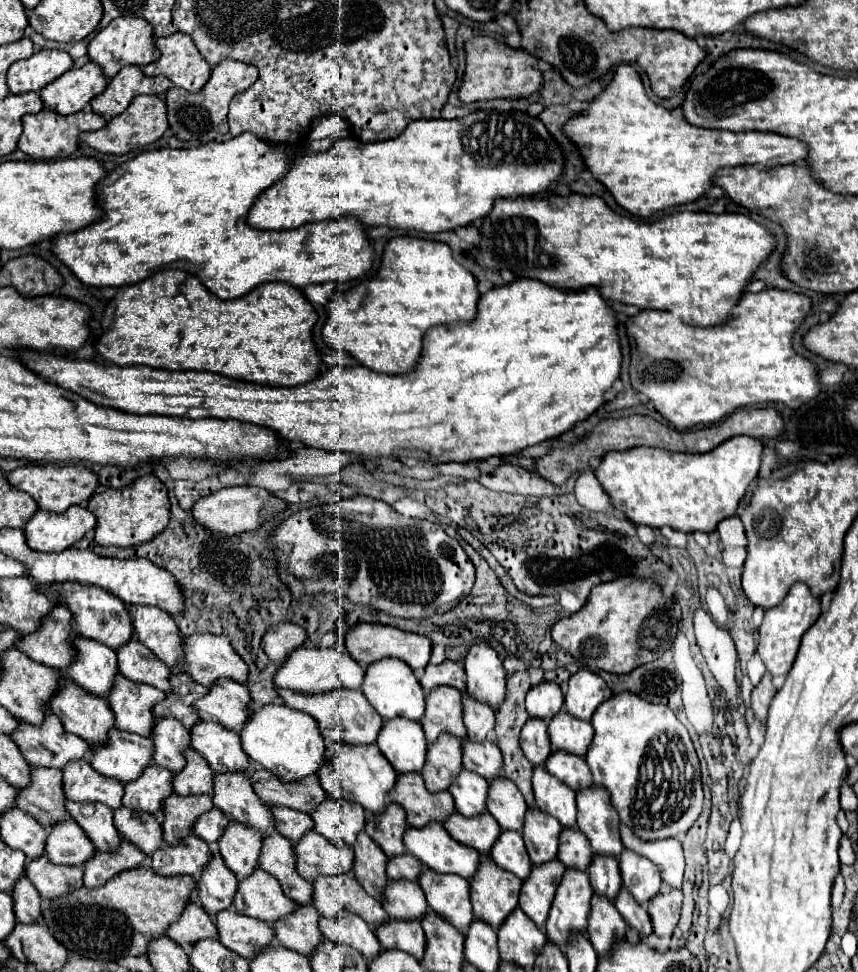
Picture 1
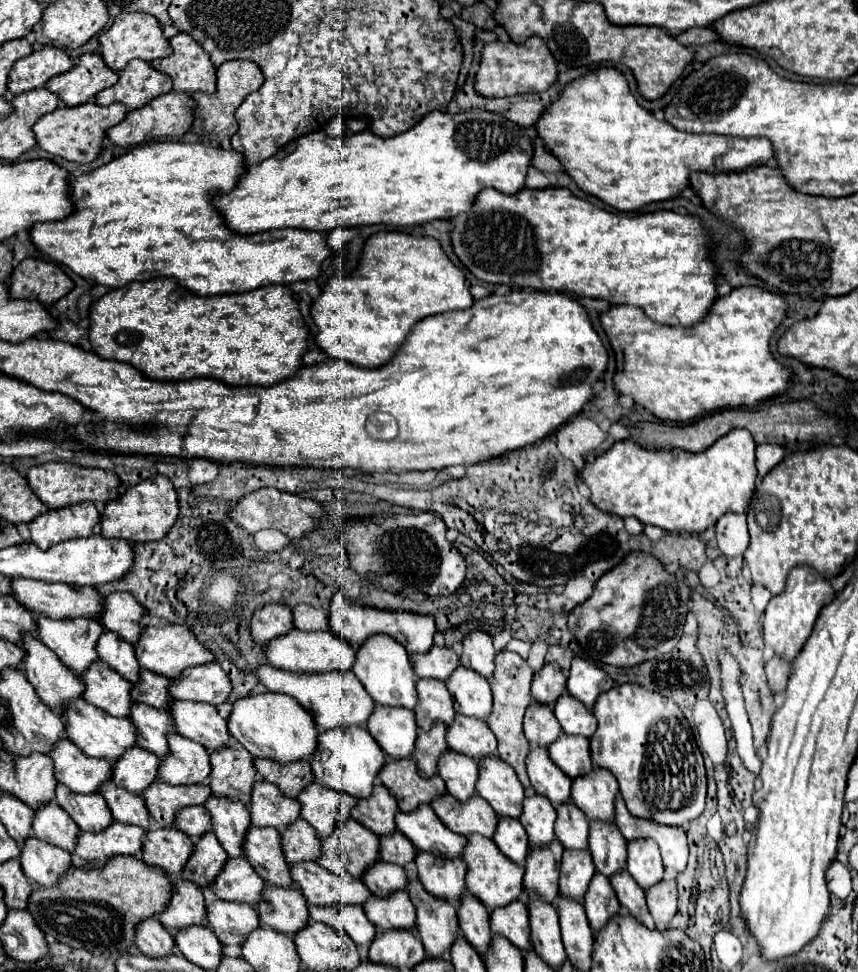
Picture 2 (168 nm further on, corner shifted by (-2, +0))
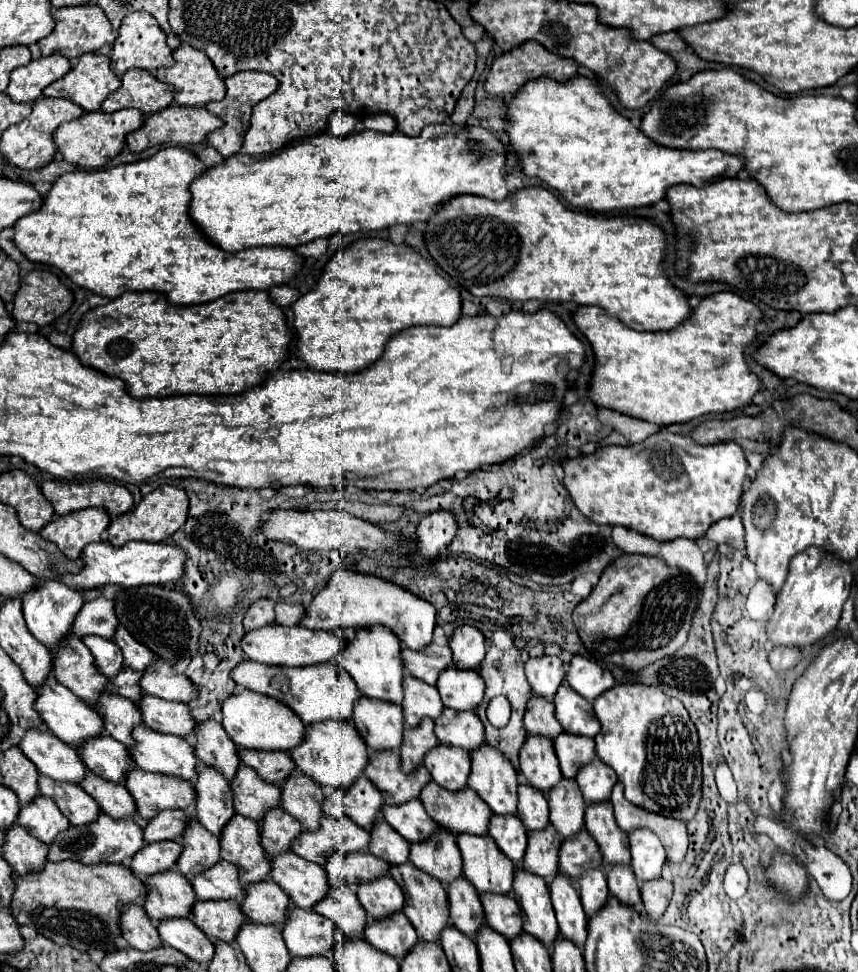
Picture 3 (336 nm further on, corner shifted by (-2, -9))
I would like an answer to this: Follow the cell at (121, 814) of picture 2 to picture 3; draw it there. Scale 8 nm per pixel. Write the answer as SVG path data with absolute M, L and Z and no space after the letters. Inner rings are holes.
M87 771L79 785L99 803L101 811L111 817L129 817L135 813L135 801L123 783L115 785L113 781L103 781L101 777L95 777L95 773Z

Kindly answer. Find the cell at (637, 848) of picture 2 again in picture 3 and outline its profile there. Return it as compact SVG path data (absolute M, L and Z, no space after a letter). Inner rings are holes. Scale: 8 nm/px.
M635 829L635 833L629 833L631 843L631 867L637 875L637 881L651 881L655 877L661 877L661 867L665 863L665 849L659 837L651 833L649 829Z

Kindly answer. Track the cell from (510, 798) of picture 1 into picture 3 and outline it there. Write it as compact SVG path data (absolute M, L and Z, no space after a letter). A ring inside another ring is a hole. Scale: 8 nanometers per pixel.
M483 745L479 753L471 753L471 777L467 783L497 815L517 811L517 773L515 767L495 753L489 745Z

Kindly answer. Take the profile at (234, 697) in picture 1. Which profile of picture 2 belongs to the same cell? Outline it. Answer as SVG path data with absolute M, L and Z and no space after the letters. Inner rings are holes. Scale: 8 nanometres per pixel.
M203 664L189 668L183 678L173 680L171 696L175 700L191 700L205 702L211 706L219 706L231 694L231 680L227 680L223 668L219 664Z

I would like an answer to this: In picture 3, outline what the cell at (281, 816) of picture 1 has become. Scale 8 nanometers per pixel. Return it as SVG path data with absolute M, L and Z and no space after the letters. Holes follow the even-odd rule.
M239 765L231 779L231 791L235 799L235 811L249 819L263 819L263 815L281 803L281 789L263 781L251 767Z

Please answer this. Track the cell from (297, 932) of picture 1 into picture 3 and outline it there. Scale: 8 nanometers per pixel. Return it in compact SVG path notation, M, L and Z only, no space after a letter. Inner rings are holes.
M265 879L245 887L245 899L241 903L241 909L243 909L243 915L249 917L249 921L265 923L265 925L283 925L287 917L287 909L289 909L289 897L271 879Z

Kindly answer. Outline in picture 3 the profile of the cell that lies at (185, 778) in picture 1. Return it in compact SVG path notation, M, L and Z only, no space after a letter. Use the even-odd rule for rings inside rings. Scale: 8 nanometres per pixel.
M137 725L131 735L135 737L135 747L129 749L129 753L139 769L183 777L185 781L197 779L197 757L189 741L155 733L145 725Z

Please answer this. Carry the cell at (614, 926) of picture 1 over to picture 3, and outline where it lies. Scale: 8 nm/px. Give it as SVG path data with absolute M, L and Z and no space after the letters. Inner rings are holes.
M591 869L591 873L583 873L583 877L579 877L577 883L579 883L579 895L581 895L583 909L587 917L591 917L609 899L605 873L601 869Z

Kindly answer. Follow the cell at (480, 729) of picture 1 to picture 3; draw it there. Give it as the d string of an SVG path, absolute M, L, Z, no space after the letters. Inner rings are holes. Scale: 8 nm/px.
M447 667L439 675L437 691L445 707L455 711L475 711L483 699L485 683L475 669Z

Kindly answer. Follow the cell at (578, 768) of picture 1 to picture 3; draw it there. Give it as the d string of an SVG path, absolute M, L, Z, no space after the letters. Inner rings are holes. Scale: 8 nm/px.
M561 733L553 741L557 759L561 763L561 773L565 777L575 777L579 767L587 765L595 755L595 741L589 737L575 737L573 733Z

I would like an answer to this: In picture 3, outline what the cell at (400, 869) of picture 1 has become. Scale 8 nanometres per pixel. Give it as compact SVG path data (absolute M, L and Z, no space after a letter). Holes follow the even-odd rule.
M379 819L379 825L375 825L375 829L371 829L369 833L371 833L369 853L385 859L391 865L399 865L407 861L409 843L403 841L403 837L399 837L399 833L395 833L395 829L387 825L387 821Z

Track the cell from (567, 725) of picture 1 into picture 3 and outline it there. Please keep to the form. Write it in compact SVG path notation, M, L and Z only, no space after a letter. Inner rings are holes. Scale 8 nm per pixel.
M567 683L559 687L555 707L557 719L565 731L585 737L595 737L599 733L599 719L593 713L593 705L583 701L583 697L579 697L579 693L575 693Z

